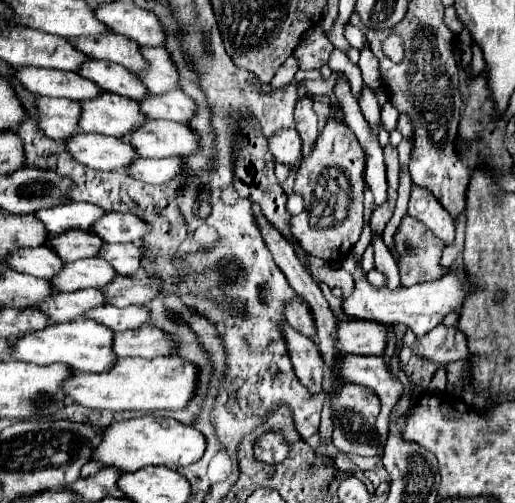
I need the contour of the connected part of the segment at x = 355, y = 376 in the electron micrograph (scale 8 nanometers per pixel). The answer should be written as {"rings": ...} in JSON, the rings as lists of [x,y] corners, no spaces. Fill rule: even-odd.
{"rings":[[[356,354],[338,356],[334,376],[338,380],[362,384],[378,394],[381,412],[377,417],[374,432],[378,434],[379,455],[382,456],[389,432],[390,413],[402,394],[400,380],[396,380],[388,372],[388,368],[384,366],[380,356],[356,356]]]}

